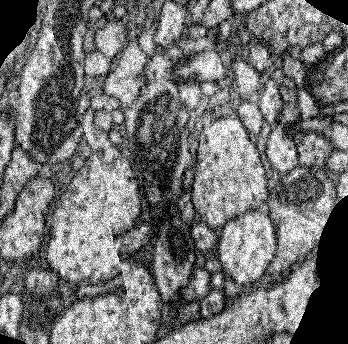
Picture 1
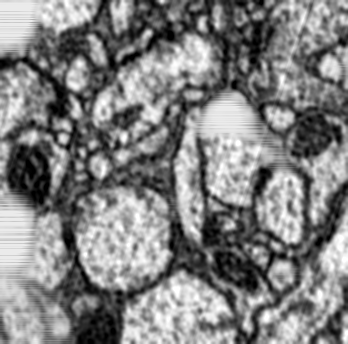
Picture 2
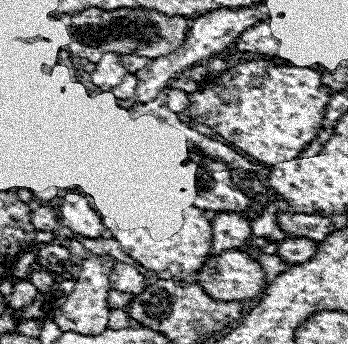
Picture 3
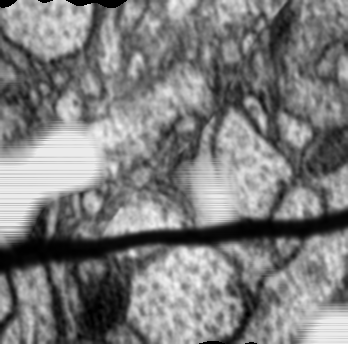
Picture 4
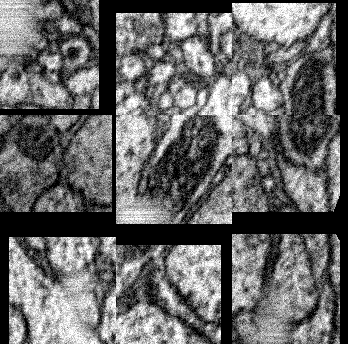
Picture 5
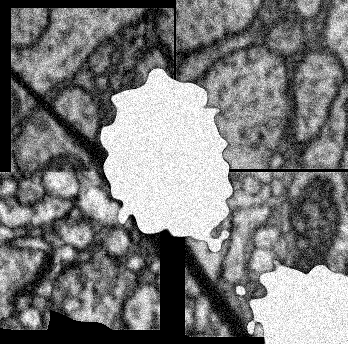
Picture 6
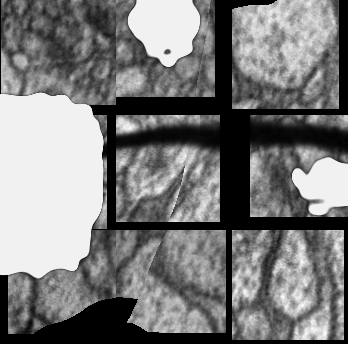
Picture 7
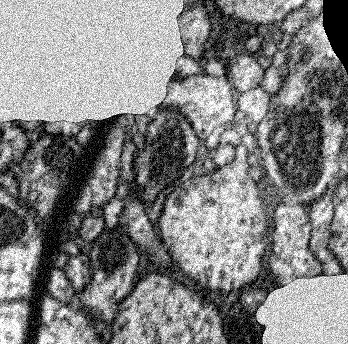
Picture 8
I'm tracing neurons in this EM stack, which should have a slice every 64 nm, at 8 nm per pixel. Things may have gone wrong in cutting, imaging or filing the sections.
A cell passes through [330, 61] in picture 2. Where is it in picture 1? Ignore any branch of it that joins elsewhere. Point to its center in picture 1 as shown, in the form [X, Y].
[341, 138]

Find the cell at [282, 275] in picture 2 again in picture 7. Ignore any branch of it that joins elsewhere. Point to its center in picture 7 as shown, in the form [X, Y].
[97, 269]

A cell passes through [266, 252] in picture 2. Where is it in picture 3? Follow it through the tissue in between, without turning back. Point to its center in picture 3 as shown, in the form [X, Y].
[316, 228]

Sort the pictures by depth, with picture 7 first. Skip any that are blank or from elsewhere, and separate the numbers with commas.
7, 3, 5, 6, 1, 8, 4, 2

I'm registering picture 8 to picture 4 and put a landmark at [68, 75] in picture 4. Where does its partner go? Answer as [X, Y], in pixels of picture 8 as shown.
[242, 37]

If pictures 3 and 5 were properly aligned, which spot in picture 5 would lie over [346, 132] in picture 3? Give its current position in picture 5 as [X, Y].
[189, 343]

